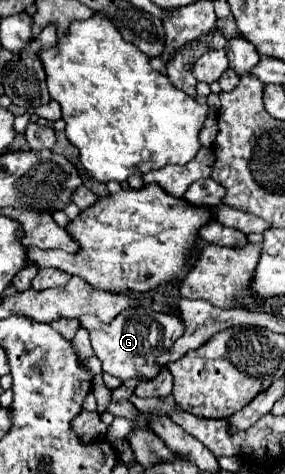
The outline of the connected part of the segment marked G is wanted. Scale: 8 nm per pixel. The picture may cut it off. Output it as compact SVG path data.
M133 306L125 312L121 312L113 322L103 324L95 316L81 316L79 318L81 328L89 332L89 340L93 346L95 356L103 364L103 372L125 380L131 378L155 378L159 368L155 364L155 358L161 352L167 352L173 346L173 340L177 340L185 328L183 322L175 314L163 314L163 312L153 312L149 306Z

